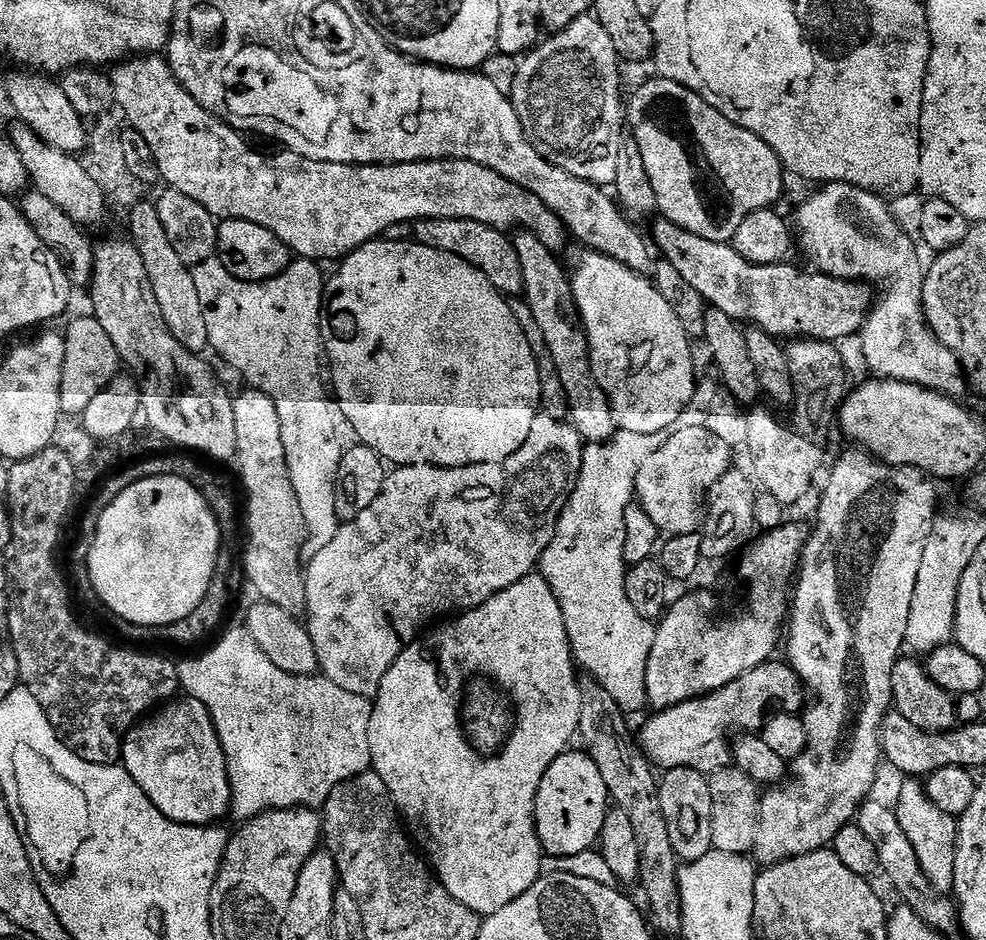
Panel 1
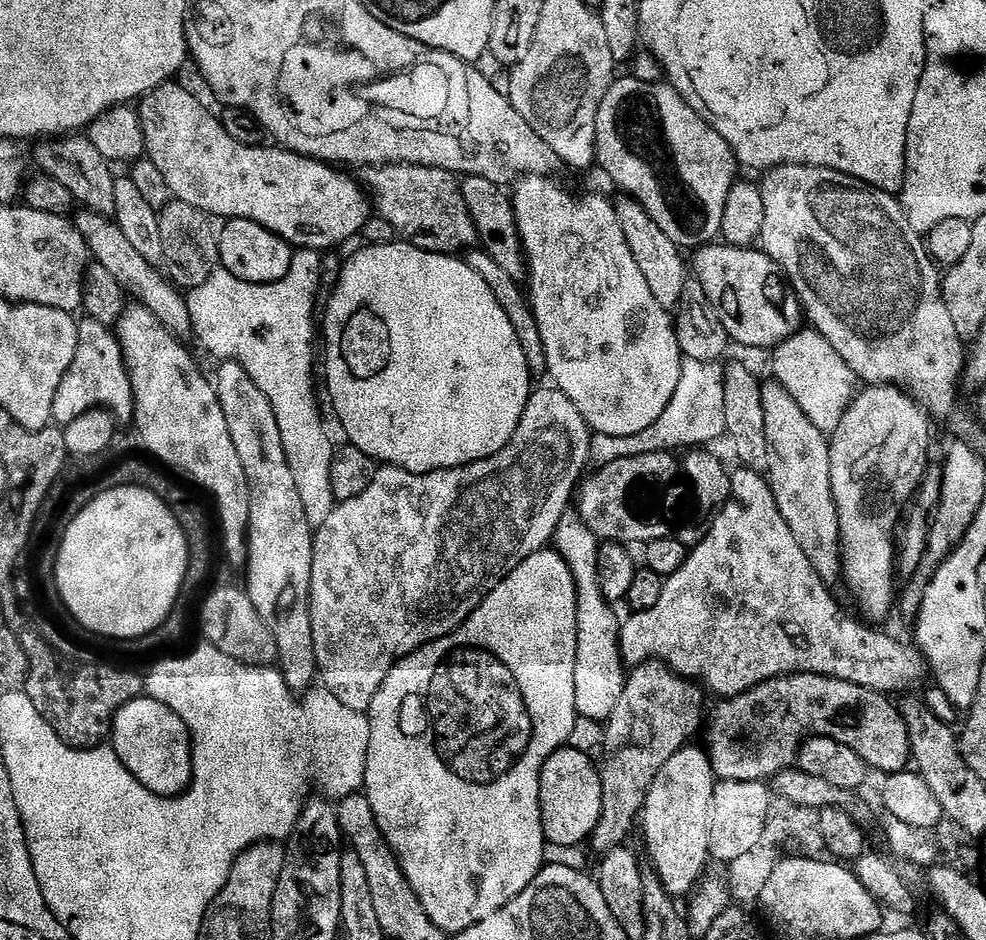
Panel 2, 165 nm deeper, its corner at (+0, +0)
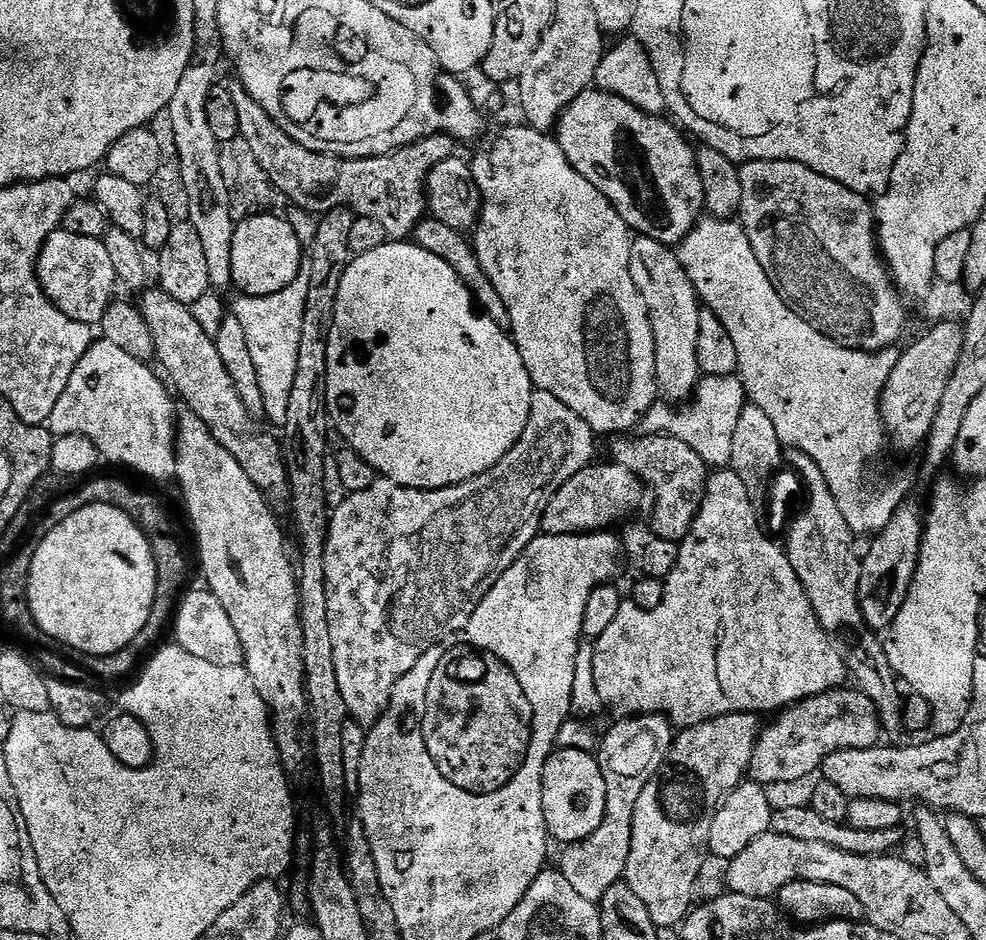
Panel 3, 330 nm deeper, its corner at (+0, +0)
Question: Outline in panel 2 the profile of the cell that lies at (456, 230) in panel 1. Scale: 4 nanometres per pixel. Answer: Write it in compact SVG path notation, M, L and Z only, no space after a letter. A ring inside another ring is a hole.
M381 164L361 172L358 180L370 193L375 215L386 218L403 243L443 256L464 254L479 245L478 230L470 210L466 210L457 173L421 164Z

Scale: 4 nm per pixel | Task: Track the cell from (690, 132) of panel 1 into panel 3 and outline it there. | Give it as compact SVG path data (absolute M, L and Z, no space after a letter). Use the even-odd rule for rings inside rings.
M593 86L566 106L554 129L554 138L560 143L562 154L566 154L570 166L574 166L590 186L597 188L616 207L633 233L678 246L705 215L704 187L696 161L696 148L688 145L687 138L683 136L685 133L671 119L664 118L660 114L644 112L626 102L626 98L602 92Z

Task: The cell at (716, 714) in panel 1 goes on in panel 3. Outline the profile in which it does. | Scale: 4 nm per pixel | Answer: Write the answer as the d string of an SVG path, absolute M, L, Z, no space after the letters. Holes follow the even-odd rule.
M841 686L833 692L823 692L790 704L773 719L777 719L773 724L765 723L756 739L748 776L765 786L796 784L807 776L815 777L823 769L824 759L832 752L877 747L882 737L878 710L866 694L849 688Z

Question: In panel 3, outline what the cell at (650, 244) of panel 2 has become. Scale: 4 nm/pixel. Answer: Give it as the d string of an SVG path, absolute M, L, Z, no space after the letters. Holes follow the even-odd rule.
M637 235L630 250L630 278L646 302L650 326L654 330L656 386L669 401L684 402L696 391L702 379L698 366L698 318L702 301L690 282L679 255L669 245L649 236Z

